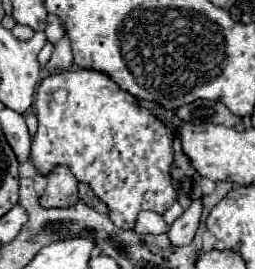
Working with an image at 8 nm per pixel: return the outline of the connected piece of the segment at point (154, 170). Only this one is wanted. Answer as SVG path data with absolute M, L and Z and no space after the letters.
M66 70L42 80L36 94L38 132L32 140L30 160L40 174L48 174L54 166L64 164L70 172L86 182L96 196L110 208L110 220L124 230L134 228L136 216L142 210L164 214L176 200L176 190L170 182L172 164L172 130L160 122L136 98L124 92L108 74L98 70Z

